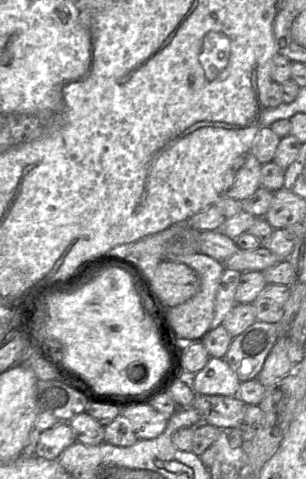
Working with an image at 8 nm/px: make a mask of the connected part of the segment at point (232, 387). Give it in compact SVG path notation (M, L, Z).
M210 357L194 378L196 394L236 396L240 381L224 358Z

